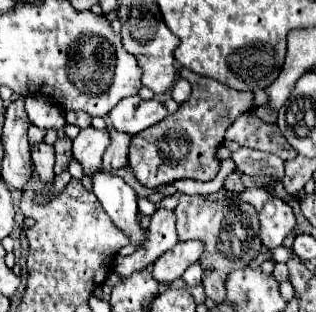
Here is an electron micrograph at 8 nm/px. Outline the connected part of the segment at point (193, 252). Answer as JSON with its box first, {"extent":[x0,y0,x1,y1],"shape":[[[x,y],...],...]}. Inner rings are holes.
{"extent":[152,241,204,285],"shape":[[[186,241],[174,245],[168,253],[164,253],[154,265],[152,275],[160,285],[170,285],[172,281],[180,279],[182,273],[200,259],[204,245],[200,241]]]}

